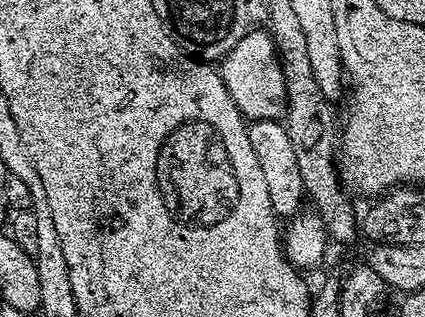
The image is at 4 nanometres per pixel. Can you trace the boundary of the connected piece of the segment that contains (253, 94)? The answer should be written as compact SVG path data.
M249 30L244 39L238 41L236 48L224 56L218 70L240 111L249 120L277 118L276 110L279 109L280 102L283 104L286 99L284 68L278 62L276 45L267 30Z

